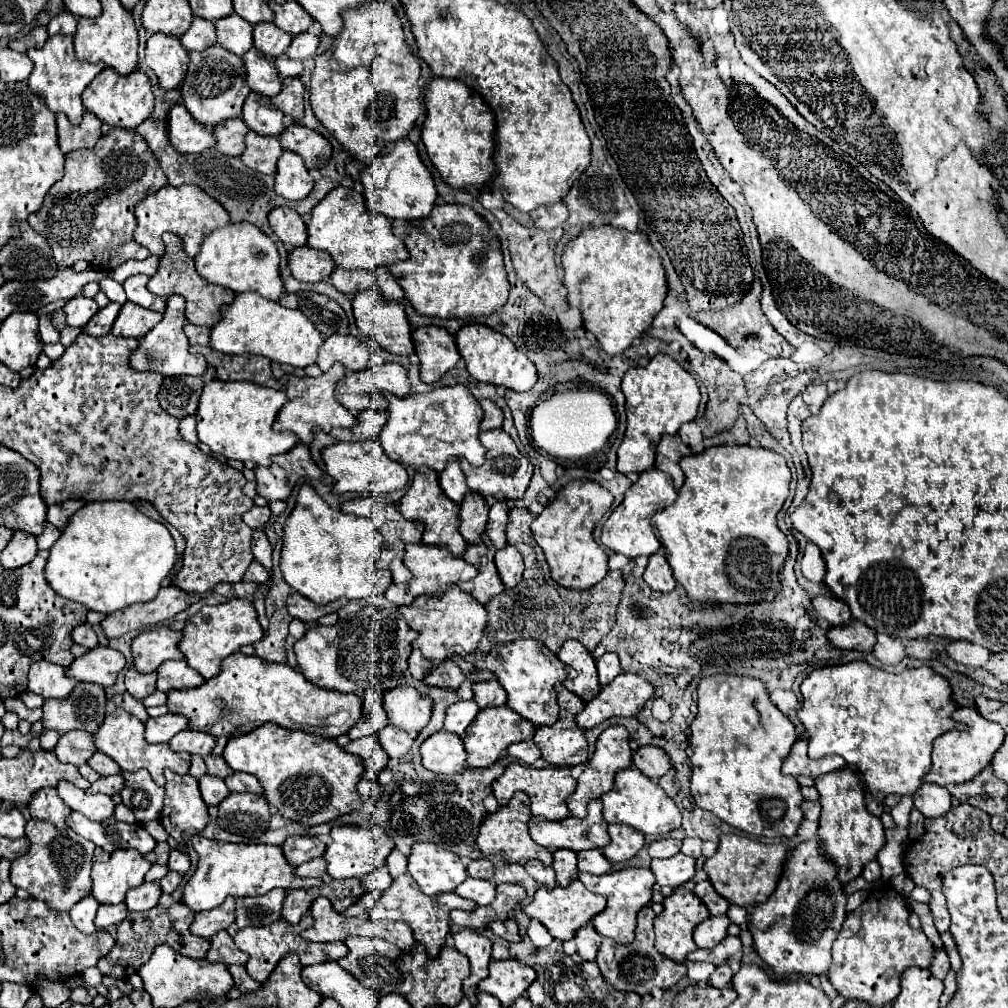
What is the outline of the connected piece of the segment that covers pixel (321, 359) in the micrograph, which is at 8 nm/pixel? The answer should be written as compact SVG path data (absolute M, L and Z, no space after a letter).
M330 335L318 355L318 367L328 371L334 363L342 363L348 371L362 371L368 363L368 347L352 335Z

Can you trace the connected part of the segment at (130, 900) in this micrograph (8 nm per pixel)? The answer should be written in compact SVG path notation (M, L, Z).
M142 883L140 887L130 889L126 893L124 903L130 911L148 911L148 909L158 905L160 895L162 895L162 891L160 891L158 883Z

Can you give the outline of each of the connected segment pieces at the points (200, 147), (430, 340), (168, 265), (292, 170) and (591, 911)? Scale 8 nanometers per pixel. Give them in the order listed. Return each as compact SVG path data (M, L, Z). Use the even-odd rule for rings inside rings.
M180 103L170 109L168 135L172 147L180 153L202 153L214 147L214 129L200 125Z
M420 327L412 331L412 339L420 359L420 379L424 383L436 383L460 359L456 341L444 327Z
M164 233L164 245L166 245L166 253L160 259L160 267L158 273L150 279L148 283L148 291L160 297L170 297L170 295L182 295L186 299L186 319L188 323L194 325L206 325L206 327L214 327L220 321L220 307L230 305L236 297L236 293L232 289L220 287L220 285L212 285L208 281L204 281L196 269L194 269L194 261L186 255L182 241L178 235L174 233Z
M284 151L276 171L276 193L284 199L300 201L310 195L312 187L314 187L314 179L304 167L302 157L292 151Z
M578 879L572 881L568 887L560 887L556 885L554 889L546 889L546 887L540 887L532 899L532 903L524 905L524 913L532 919L538 919L546 929L548 933L554 937L554 939L560 939L560 941L568 941L576 935L576 931L584 925L588 925L588 921L592 917L596 917L598 913L602 913L606 907L606 899L600 897L600 895L594 895L590 893Z

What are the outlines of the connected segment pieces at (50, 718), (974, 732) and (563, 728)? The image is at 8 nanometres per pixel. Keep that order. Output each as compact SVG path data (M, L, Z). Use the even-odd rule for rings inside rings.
M78 683L68 697L44 701L42 711L44 729L54 729L58 733L72 729L96 733L106 719L106 693L100 685Z
M960 707L954 711L952 715L958 723L966 725L968 731L950 731L940 735L934 741L934 749L932 749L932 769L930 773L924 777L924 783L936 783L936 785L950 785L950 783L964 783L970 781L972 777L976 777L994 757L994 753L998 751L998 747L1004 741L1004 729L998 723L992 723L988 719L984 719L976 709L968 709L968 707Z
M562 683L556 685L560 717L550 727L538 727L534 743L542 751L542 759L550 765L574 767L584 765L588 759L588 743L580 727L576 725L576 715L584 709L584 701L568 691Z

